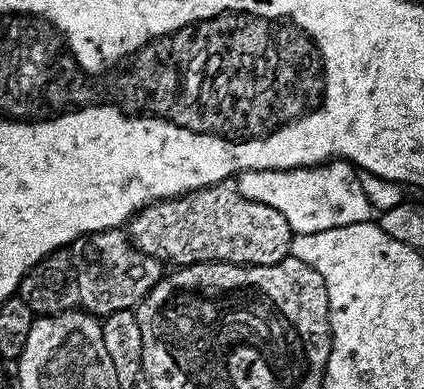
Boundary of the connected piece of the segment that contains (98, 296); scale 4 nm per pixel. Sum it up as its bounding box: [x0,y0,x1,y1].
[16,227,163,318]

